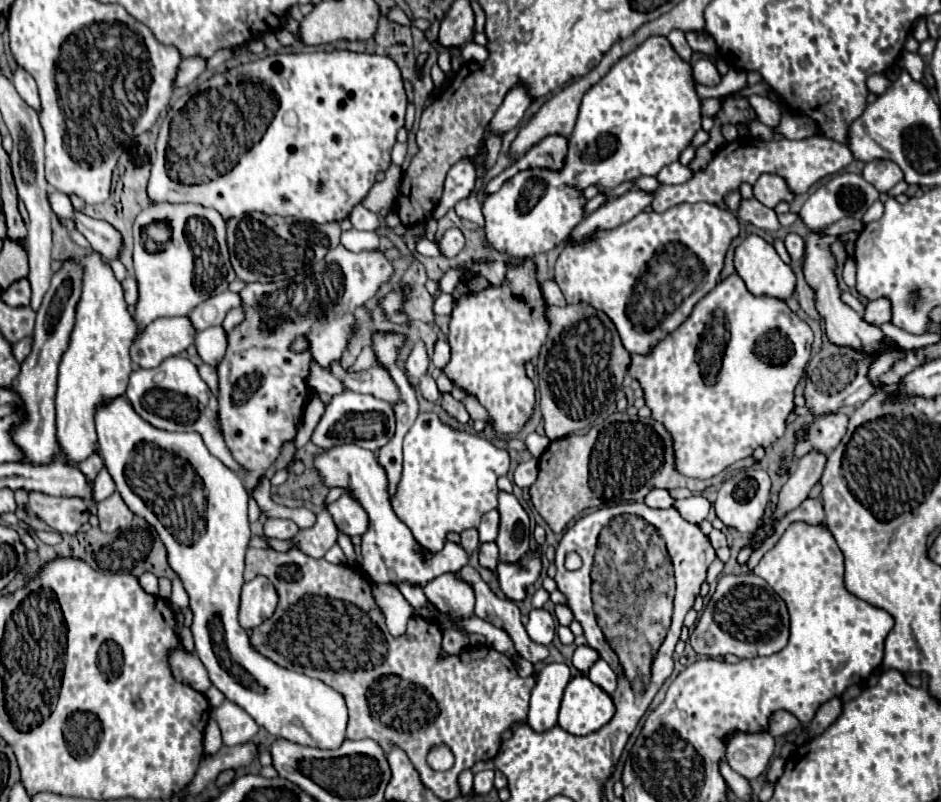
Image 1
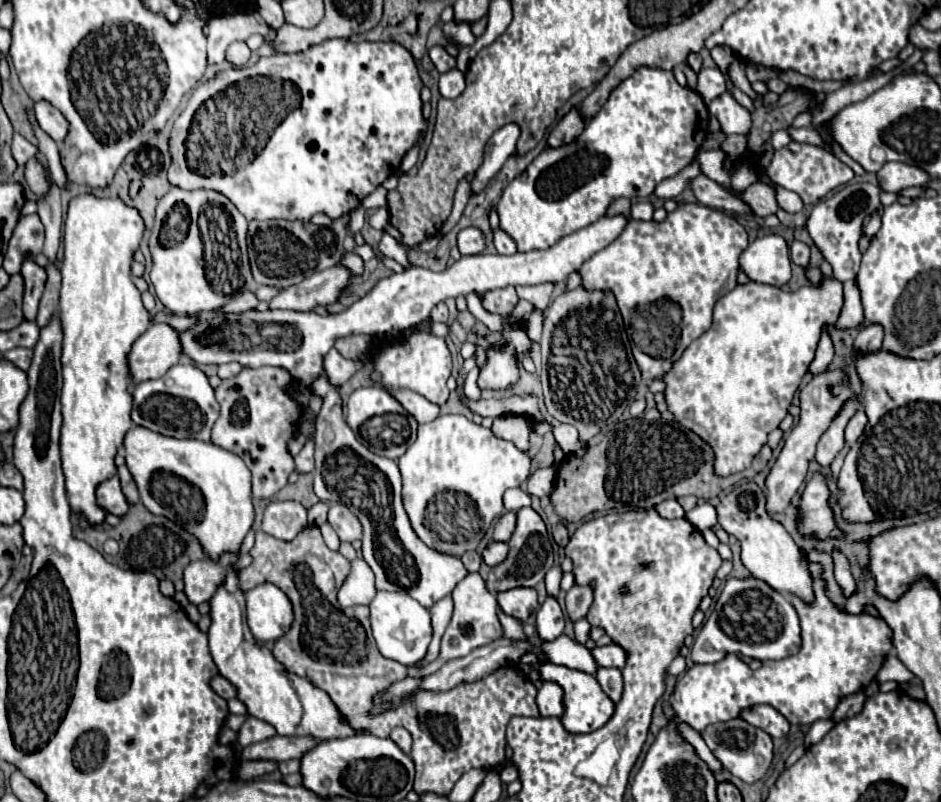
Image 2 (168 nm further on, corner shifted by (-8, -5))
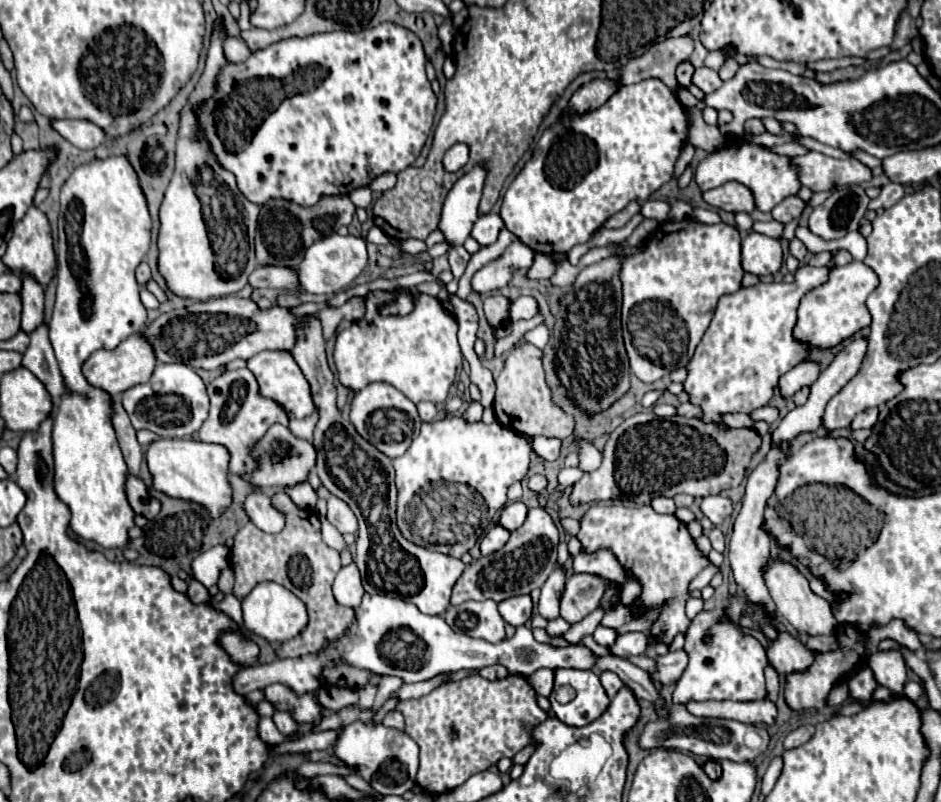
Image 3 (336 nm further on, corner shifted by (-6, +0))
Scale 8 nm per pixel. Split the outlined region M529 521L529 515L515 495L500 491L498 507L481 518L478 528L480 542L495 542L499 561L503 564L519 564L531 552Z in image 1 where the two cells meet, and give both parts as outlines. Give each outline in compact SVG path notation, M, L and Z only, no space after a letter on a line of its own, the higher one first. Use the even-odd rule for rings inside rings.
M500 491L498 493L498 513L500 525L496 545L499 550L499 561L503 564L519 564L529 556L532 531L530 518L515 495Z
M497 508L485 513L478 528L480 542L495 542L498 536L499 525L500 516Z

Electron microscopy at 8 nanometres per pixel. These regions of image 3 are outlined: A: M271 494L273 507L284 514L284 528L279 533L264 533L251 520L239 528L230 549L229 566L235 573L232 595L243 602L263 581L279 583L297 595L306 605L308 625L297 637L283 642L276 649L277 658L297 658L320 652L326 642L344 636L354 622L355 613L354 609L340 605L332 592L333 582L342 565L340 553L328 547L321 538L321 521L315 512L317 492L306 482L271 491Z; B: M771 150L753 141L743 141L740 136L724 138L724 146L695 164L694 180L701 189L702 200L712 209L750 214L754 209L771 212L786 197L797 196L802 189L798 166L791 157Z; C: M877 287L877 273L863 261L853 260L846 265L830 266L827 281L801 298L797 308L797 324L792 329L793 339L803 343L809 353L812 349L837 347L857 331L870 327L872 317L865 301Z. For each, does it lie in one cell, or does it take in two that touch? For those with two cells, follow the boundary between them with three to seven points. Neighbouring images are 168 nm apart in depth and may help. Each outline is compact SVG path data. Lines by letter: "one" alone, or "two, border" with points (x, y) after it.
A: two, border (284, 490), (298, 506), (314, 511)
B: two, border (702, 192), (724, 182), (734, 180), (743, 184), (750, 191), (755, 208)
C: one

